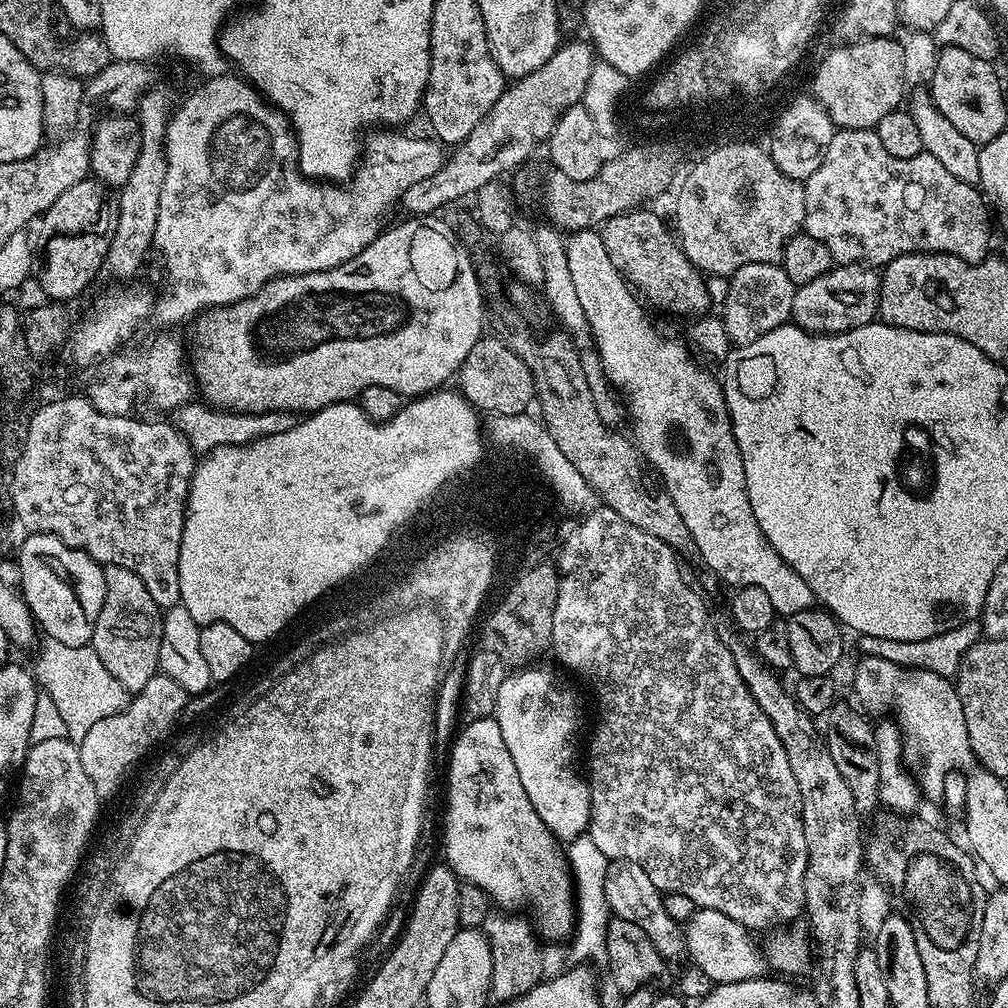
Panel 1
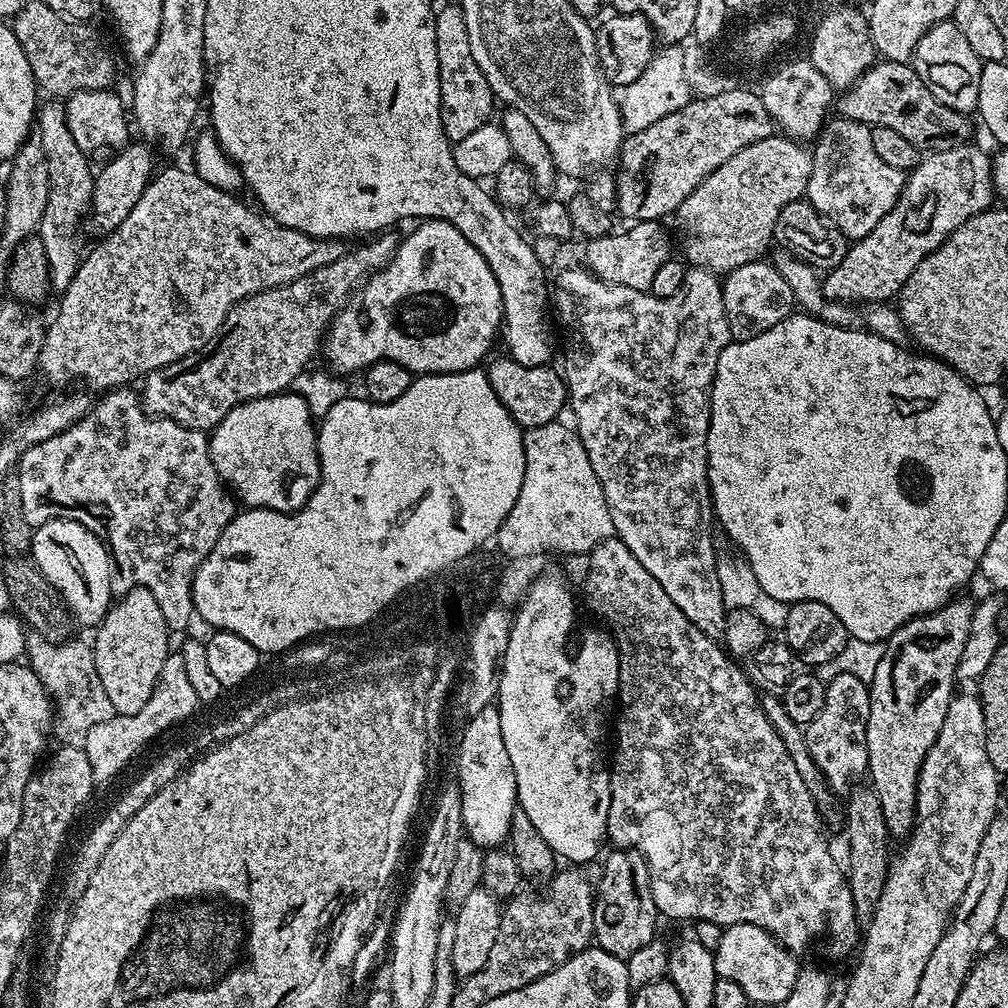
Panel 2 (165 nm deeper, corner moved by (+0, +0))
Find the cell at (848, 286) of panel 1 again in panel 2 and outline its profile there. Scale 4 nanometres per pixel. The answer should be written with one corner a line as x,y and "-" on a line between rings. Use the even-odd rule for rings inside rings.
972,142
959,144
950,150
925,155
919,166
907,173
896,205
880,219
874,230
870,230
870,234
855,241
846,258
823,277
823,292
829,301
845,305
891,301
910,274
914,274
922,258
938,250
962,222
993,207
994,160
974,145

